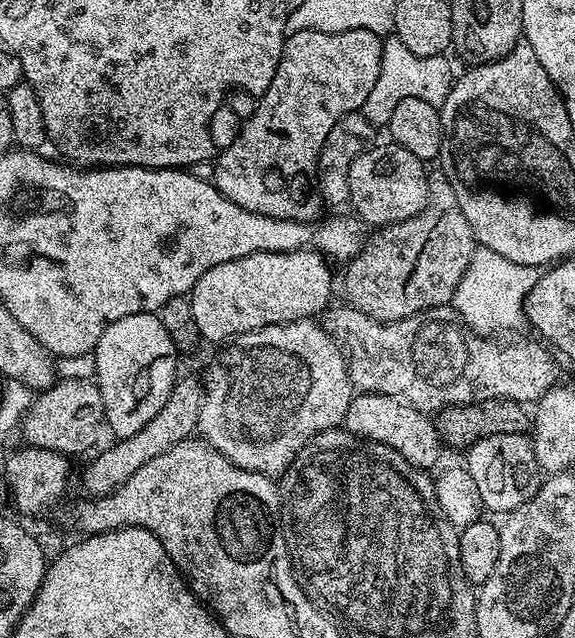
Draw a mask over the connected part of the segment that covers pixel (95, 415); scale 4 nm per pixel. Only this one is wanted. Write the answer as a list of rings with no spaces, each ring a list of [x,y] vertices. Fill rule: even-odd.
[[[71,376],[69,380],[55,381],[53,387],[41,392],[31,402],[24,418],[27,446],[51,449],[67,455],[82,453],[93,447],[94,440],[98,437],[98,425],[100,429],[104,421],[102,396],[93,380],[76,376]]]

